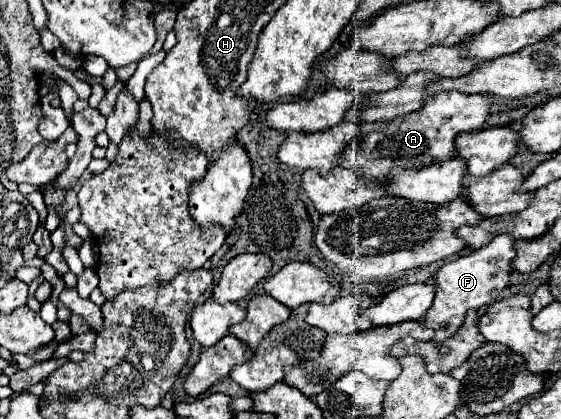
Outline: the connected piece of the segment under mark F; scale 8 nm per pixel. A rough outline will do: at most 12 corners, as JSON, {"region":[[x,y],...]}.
{"region":[[511,235],[435,271],[423,325],[435,343],[469,309],[499,297],[515,257]]}

